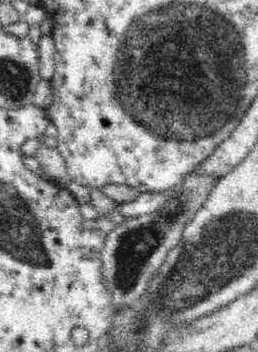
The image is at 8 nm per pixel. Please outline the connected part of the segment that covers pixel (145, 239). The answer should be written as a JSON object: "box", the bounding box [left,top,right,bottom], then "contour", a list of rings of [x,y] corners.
{"box":[100,172,222,312],"contour":[[[192,172],[184,182],[172,189],[172,200],[162,204],[158,212],[127,218],[107,234],[100,261],[102,277],[106,287],[110,289],[114,303],[113,312],[116,312],[116,308],[124,308],[130,302],[140,300],[140,296],[146,294],[148,283],[166,260],[166,253],[182,240],[184,225],[190,222],[220,177],[222,176],[204,176]]]}

